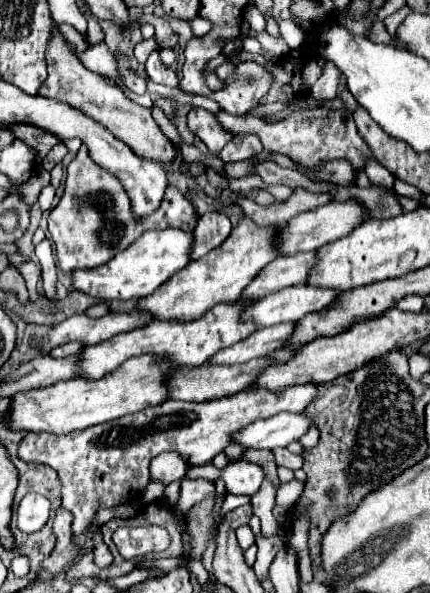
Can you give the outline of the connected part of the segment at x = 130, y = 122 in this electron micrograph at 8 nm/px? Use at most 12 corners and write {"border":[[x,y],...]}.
{"border":[[54,24],[38,96],[100,122],[136,154],[176,150],[150,108],[90,72]]}

